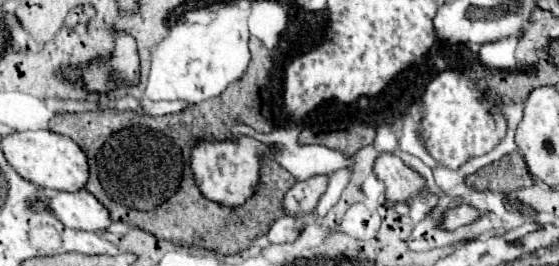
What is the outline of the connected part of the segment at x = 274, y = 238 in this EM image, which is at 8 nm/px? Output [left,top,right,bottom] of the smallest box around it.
[267,216,303,244]

